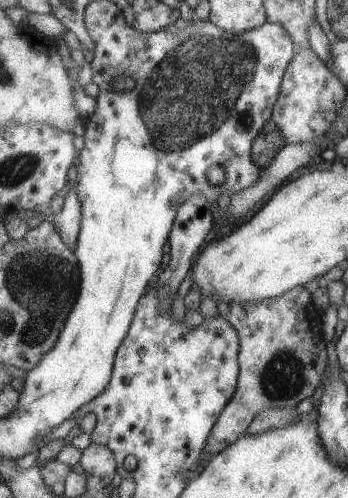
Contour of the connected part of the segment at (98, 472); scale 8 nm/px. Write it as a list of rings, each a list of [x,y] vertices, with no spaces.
[[[90,443],[84,449],[78,468],[86,475],[96,477],[112,477],[117,470],[115,453],[99,443]]]

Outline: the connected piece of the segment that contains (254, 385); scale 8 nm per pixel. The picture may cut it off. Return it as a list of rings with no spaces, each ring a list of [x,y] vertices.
[[[301,286],[259,303],[218,302],[220,316],[227,319],[242,338],[241,374],[234,397],[207,439],[200,464],[203,459],[217,457],[228,446],[234,445],[247,434],[255,417],[265,409],[292,409],[315,394],[317,386],[323,382],[329,354],[327,342],[323,340],[320,312],[314,310],[311,298],[313,294]]]

